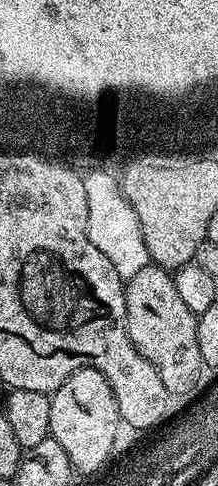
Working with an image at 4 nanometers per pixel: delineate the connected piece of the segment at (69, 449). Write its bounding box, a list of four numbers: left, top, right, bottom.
[49,369,121,470]

